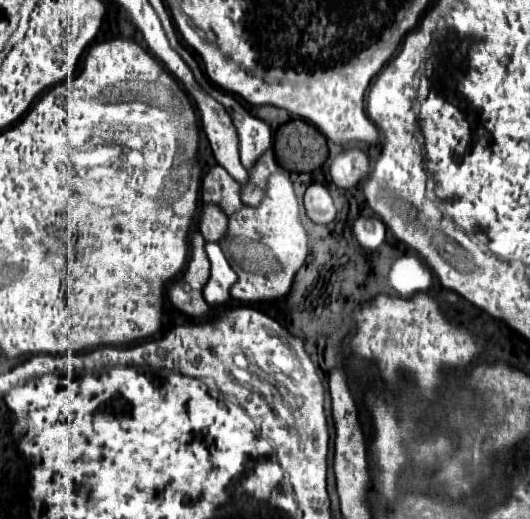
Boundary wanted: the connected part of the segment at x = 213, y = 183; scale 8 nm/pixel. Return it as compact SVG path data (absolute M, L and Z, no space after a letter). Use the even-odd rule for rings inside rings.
M219 165L203 177L203 203L215 203L225 215L233 215L243 207L239 183Z

